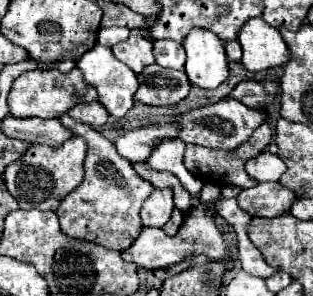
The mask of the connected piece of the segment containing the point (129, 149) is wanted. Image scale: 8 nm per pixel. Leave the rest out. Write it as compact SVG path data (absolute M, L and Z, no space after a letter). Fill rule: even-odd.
M176 123L158 125L158 127L146 125L146 127L130 129L114 141L114 147L120 157L128 159L130 163L140 163L140 161L146 161L154 145L166 137L178 137Z

